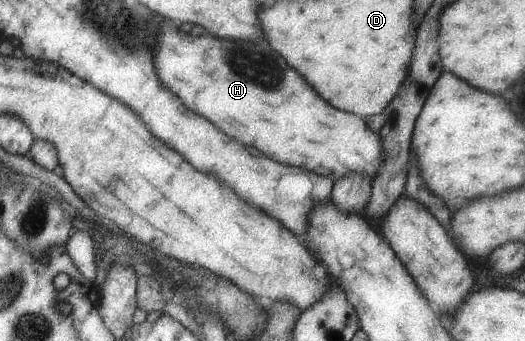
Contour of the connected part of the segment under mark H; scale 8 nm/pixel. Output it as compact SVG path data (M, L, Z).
M161 21L161 33L159 33L159 37L157 37L157 43L159 43L159 47L157 47L157 55L155 55L157 59L154 59L154 64L163 83L165 83L169 89L172 89L173 93L176 93L192 112L205 116L207 119L211 119L211 121L215 121L215 125L219 125L219 129L223 129L227 135L235 137L237 141L243 141L247 147L255 147L255 149L259 149L263 155L267 155L267 157L279 161L279 163L283 163L283 165L295 165L295 167L311 169L311 171L323 173L323 175L329 175L329 173L331 173L334 177L334 181L349 172L359 172L371 177L376 174L381 159L378 133L366 129L364 118L361 119L361 117L357 117L357 115L349 115L349 113L343 113L343 111L337 111L337 109L329 107L307 83L303 83L303 79L301 79L293 69L287 67L287 63L283 61L281 55L275 57L275 49L269 45L267 39L253 38L252 40L233 41L233 39L221 39L221 37L213 33L211 33L211 35L195 37L195 35L183 33L179 27L175 27L175 25L169 23L169 21Z

